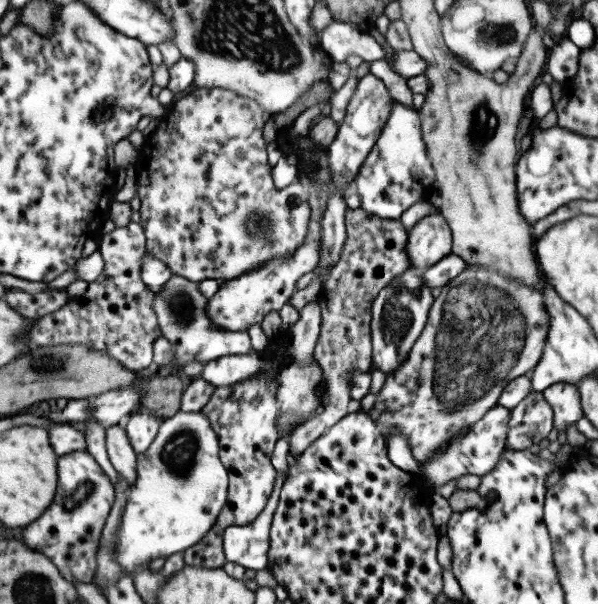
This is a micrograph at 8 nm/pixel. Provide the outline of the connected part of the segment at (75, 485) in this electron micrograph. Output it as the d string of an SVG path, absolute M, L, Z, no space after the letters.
M76 450L75 452L59 456L57 466L58 485L56 486L56 493L53 502L49 505L49 508L47 508L47 510L43 511L43 514L41 514L39 518L36 518L31 524L24 527L22 541L26 544L25 548L31 548L32 550L35 550L35 552L39 552L40 554L43 554L44 556L47 556L49 559L51 559L52 563L64 576L64 579L68 580L70 584L75 584L77 581L81 581L82 583L93 583L98 567L97 551L99 551L102 532L115 500L114 484L109 478L109 475L101 468L101 466L99 466L99 464L97 464L97 461L87 451L83 452L82 450Z

